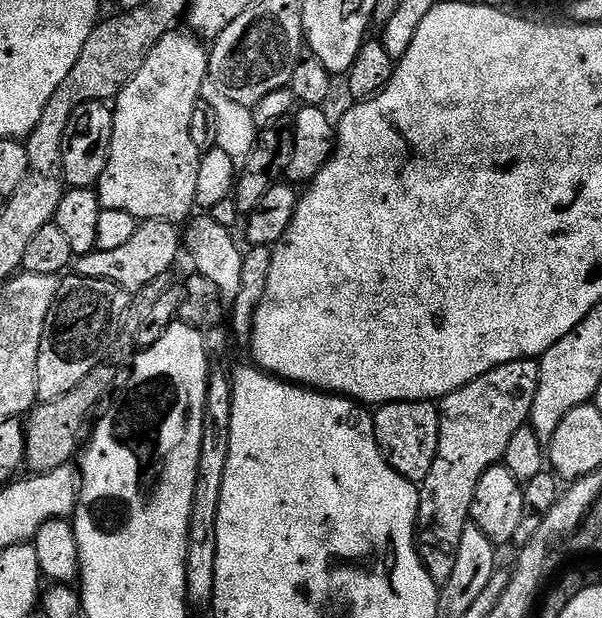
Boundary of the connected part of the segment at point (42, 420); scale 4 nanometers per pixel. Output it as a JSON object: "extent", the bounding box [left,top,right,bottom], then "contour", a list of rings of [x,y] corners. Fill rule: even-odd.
{"extent":[24,364,115,474],"contour":[[[101,364],[94,367],[90,376],[86,376],[86,380],[81,380],[66,396],[58,396],[54,400],[37,405],[27,415],[24,461],[32,474],[45,474],[59,466],[67,466],[77,457],[82,446],[80,433],[83,432],[84,425],[86,425],[85,430],[89,425],[93,417],[92,409],[103,400],[104,394],[111,392],[115,382],[115,372],[108,367],[108,364]],[[88,417],[90,417],[89,422]],[[76,449],[78,449],[77,454]]]}

